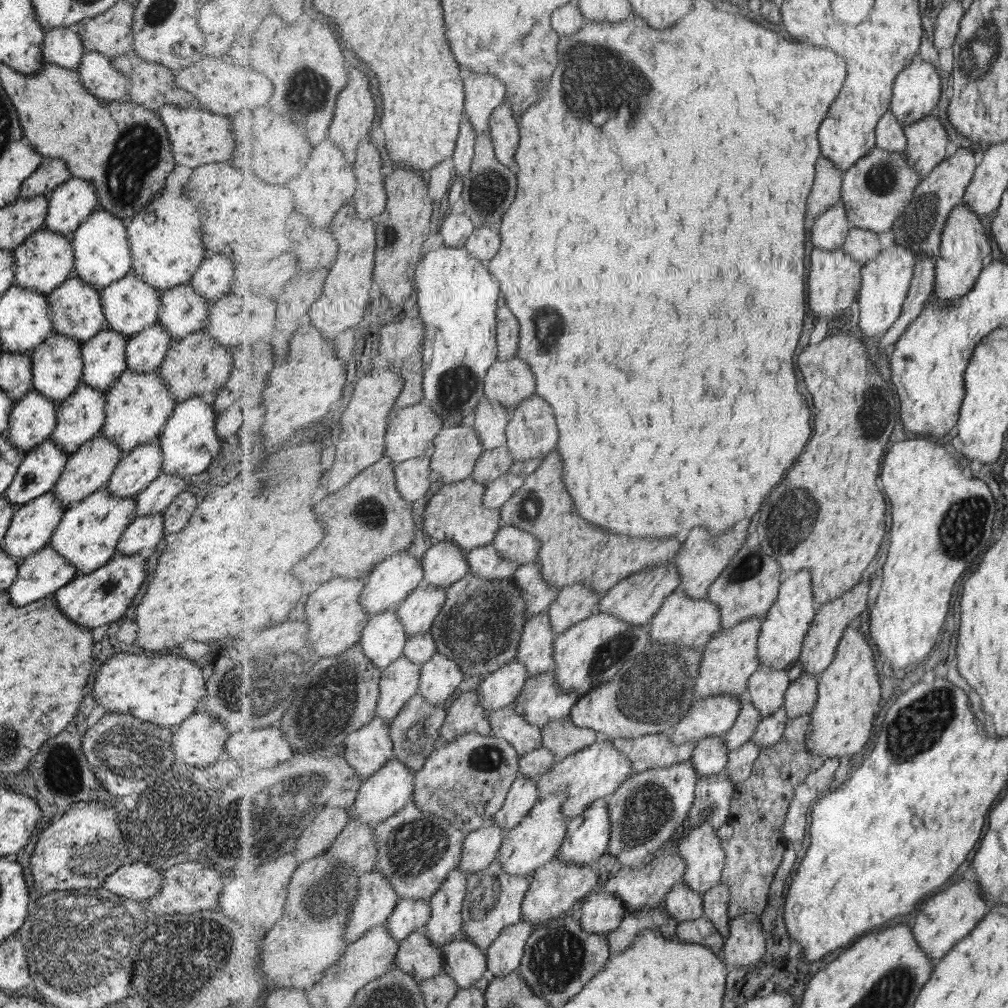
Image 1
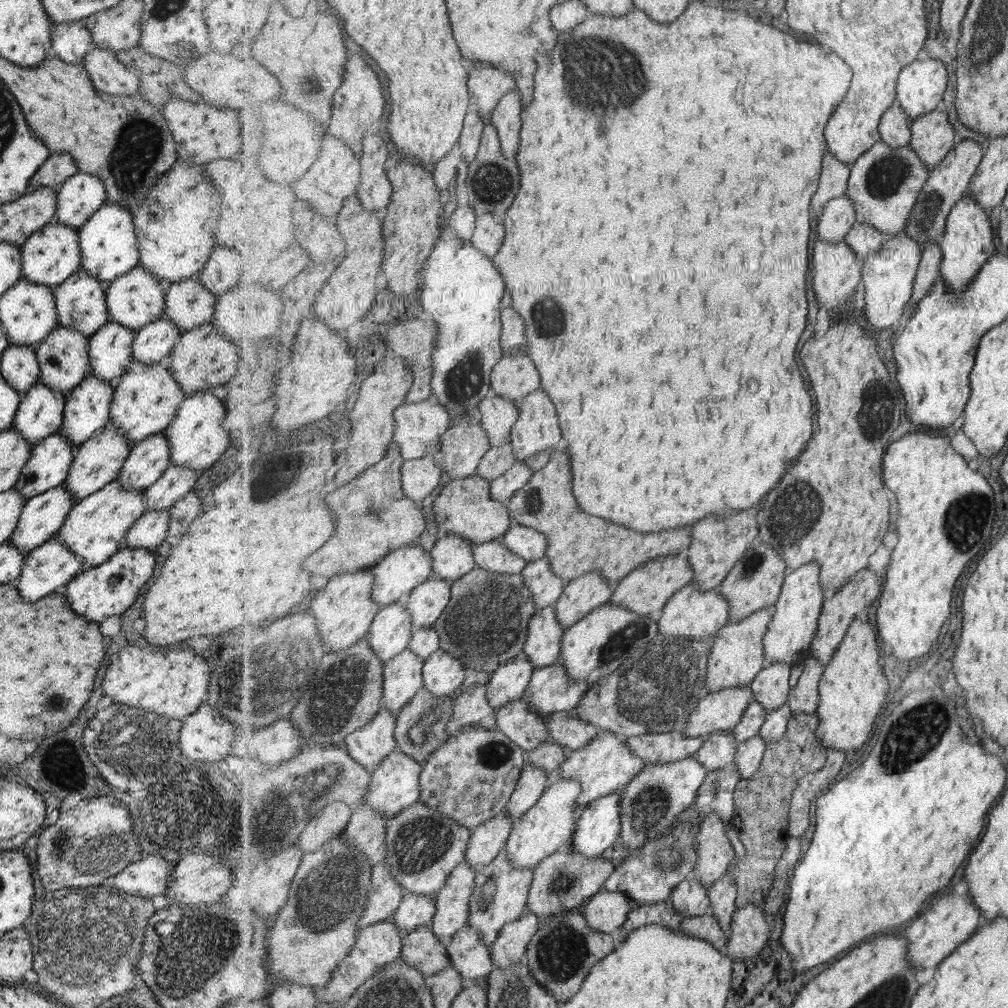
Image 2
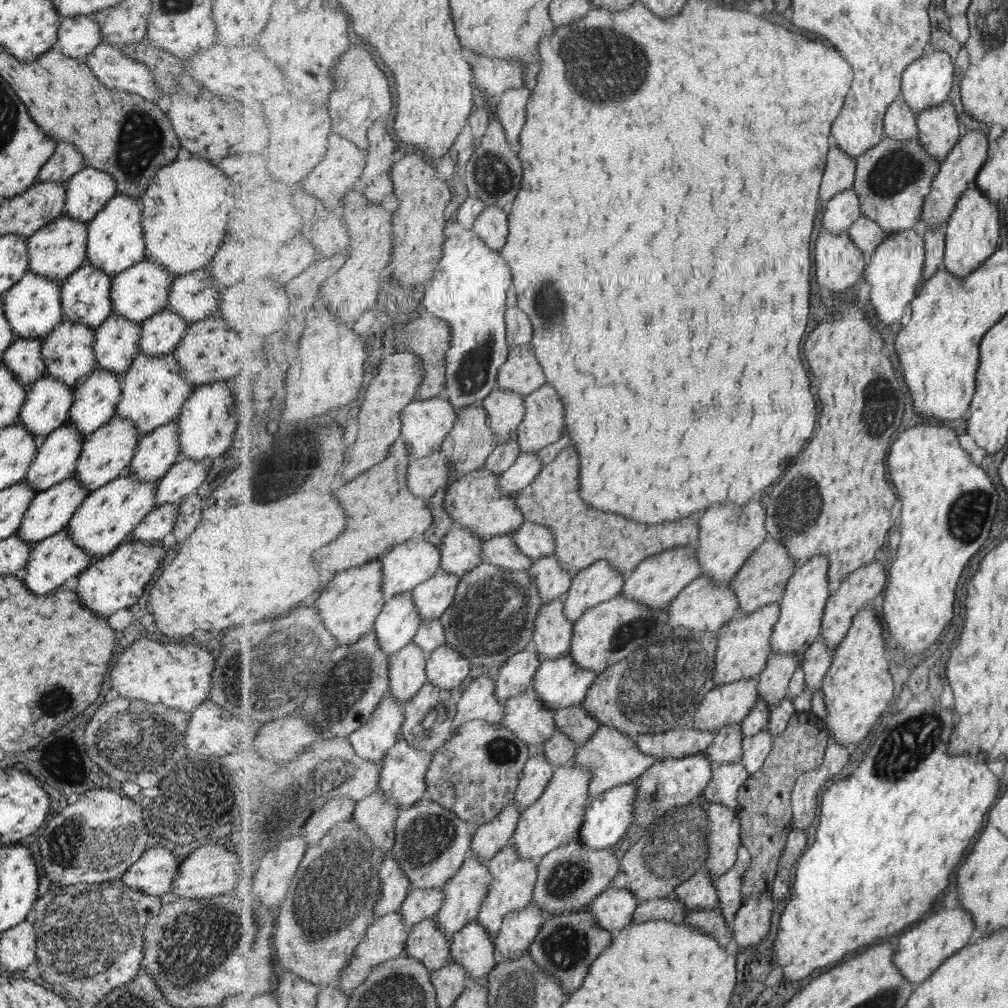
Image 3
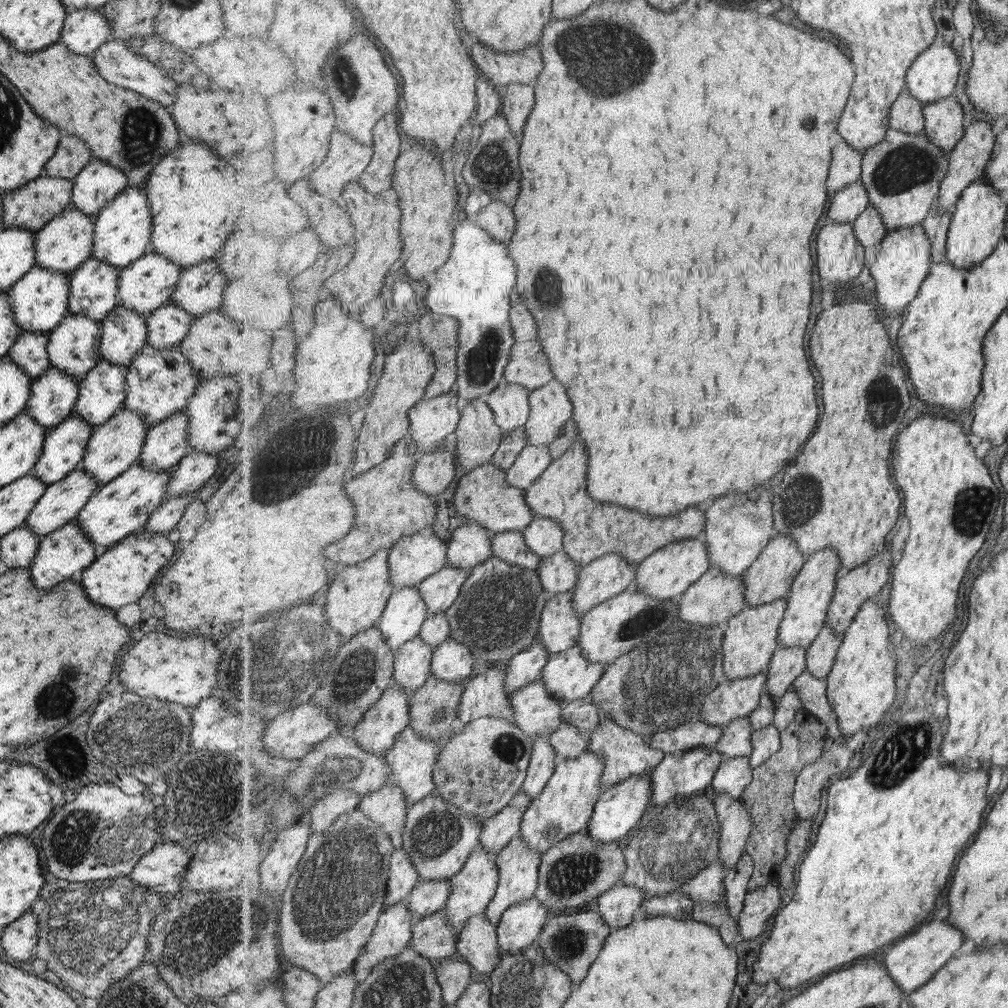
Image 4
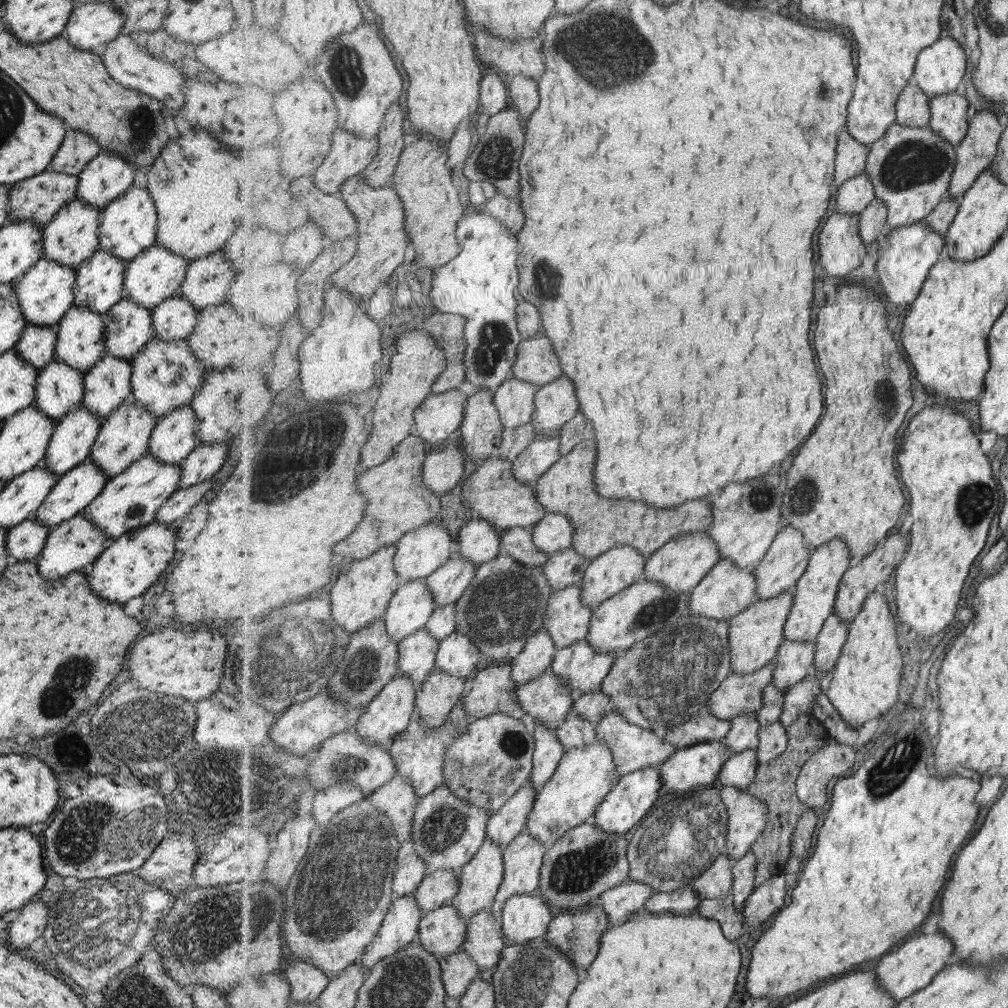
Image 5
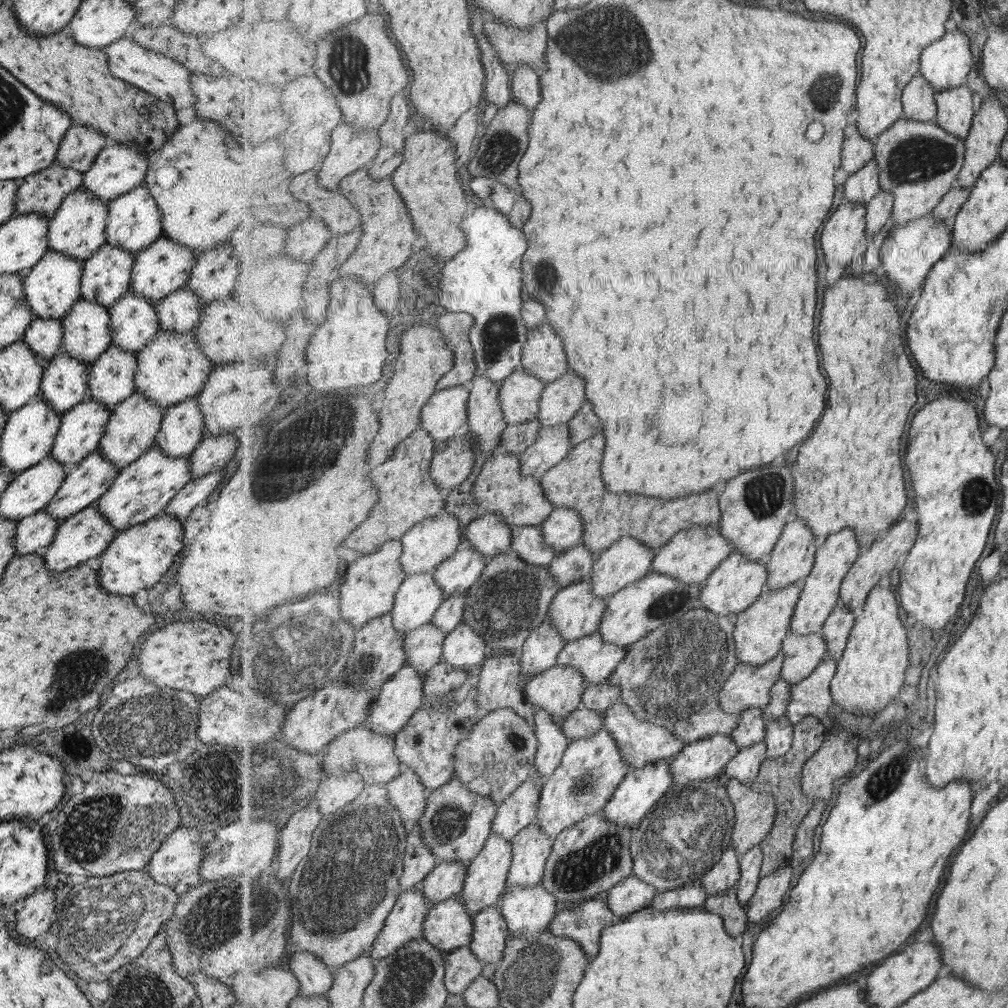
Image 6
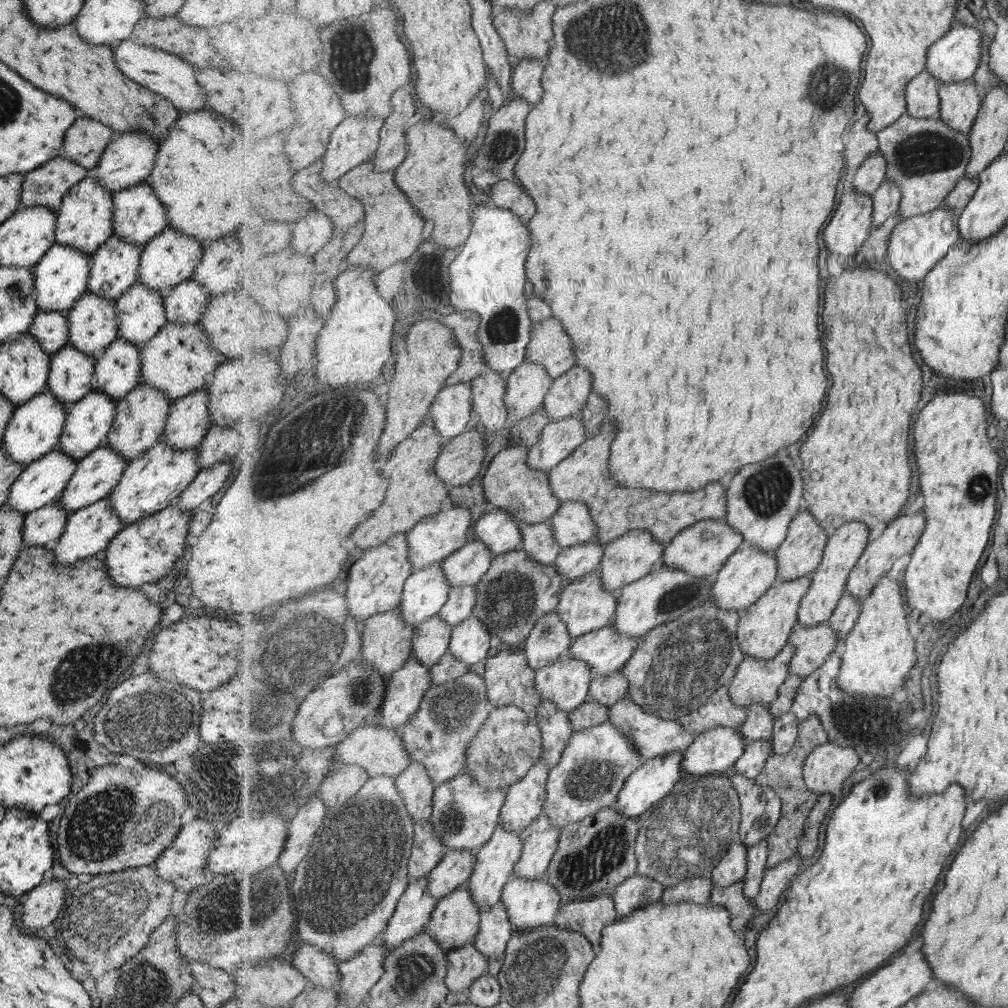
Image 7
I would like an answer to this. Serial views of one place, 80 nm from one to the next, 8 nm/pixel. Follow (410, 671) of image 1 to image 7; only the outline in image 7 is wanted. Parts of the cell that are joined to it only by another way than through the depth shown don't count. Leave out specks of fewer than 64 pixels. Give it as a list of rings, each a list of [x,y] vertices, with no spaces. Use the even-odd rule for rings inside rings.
[[[439,615],[415,627],[413,635],[413,652],[425,666],[436,665],[445,652],[450,650],[454,626]]]

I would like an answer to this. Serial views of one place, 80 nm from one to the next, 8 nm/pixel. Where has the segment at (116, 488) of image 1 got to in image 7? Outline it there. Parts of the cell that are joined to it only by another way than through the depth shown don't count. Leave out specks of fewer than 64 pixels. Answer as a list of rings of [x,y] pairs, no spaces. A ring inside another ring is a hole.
[[[203,388],[171,402],[160,440],[177,450],[197,448],[212,422],[207,398]]]

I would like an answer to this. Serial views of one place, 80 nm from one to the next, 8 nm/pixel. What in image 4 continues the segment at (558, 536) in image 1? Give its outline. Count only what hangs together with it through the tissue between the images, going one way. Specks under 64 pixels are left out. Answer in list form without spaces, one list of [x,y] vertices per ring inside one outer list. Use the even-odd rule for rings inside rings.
[[[578,440],[567,452],[555,459],[549,468],[530,486],[526,491],[526,499],[529,506],[534,510],[534,516],[553,518],[559,521],[565,532],[564,550],[571,558],[586,566],[596,558],[604,554],[621,553],[626,559],[633,564],[639,565],[660,548],[671,544],[672,542],[682,541],[685,539],[701,538],[705,532],[708,518],[706,511],[693,506],[683,512],[683,516],[671,516],[671,518],[657,518],[653,514],[645,514],[641,510],[629,510],[627,506],[609,506],[594,499],[588,491],[588,468],[590,452],[588,446],[583,440]]]

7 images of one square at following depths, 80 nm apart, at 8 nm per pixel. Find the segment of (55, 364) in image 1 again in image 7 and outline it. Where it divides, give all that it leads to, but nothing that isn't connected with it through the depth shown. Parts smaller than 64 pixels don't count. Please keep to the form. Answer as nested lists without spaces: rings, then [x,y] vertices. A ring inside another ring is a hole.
[[[85,292],[65,312],[68,342],[81,353],[95,357],[112,341],[118,331],[114,301]]]

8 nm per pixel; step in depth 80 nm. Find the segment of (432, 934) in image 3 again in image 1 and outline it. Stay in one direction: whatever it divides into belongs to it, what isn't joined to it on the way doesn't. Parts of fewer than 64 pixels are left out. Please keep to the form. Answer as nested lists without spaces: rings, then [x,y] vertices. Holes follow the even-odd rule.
[[[425,930],[410,934],[400,943],[395,966],[423,982],[445,970],[444,950],[431,942]]]

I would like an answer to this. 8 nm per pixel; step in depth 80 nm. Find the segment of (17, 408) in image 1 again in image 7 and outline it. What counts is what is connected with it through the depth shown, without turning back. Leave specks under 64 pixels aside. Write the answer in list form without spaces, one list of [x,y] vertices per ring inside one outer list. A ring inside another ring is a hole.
[[[65,344],[50,356],[46,390],[66,406],[79,402],[93,388],[95,357]]]

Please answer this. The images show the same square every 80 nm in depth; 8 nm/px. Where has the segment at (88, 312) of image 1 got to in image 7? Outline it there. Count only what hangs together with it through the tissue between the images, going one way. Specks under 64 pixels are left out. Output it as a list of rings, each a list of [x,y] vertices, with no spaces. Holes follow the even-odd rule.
[[[113,234],[90,255],[86,290],[114,300],[137,282],[141,247],[121,242]]]

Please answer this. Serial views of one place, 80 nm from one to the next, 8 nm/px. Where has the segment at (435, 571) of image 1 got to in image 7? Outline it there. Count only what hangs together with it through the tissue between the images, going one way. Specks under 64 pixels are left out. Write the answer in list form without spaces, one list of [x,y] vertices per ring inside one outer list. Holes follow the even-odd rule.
[[[491,508],[473,527],[473,536],[489,545],[496,556],[519,549],[524,541],[521,532],[523,522],[519,522],[505,509]]]

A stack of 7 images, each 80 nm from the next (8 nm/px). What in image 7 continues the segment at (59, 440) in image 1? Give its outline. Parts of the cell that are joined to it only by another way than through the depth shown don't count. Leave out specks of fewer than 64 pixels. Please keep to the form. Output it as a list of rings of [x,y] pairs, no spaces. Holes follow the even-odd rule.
[[[117,337],[94,359],[92,388],[117,402],[140,383],[140,346]]]

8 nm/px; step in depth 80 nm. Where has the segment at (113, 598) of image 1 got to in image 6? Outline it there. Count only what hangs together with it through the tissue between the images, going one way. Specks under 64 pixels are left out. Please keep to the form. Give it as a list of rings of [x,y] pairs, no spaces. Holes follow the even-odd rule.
[[[165,513],[118,531],[100,554],[101,561],[96,570],[99,574],[97,583],[105,592],[121,596],[135,594],[141,588],[147,589],[159,582],[159,578],[173,564],[173,558],[184,550],[183,540],[182,520]]]

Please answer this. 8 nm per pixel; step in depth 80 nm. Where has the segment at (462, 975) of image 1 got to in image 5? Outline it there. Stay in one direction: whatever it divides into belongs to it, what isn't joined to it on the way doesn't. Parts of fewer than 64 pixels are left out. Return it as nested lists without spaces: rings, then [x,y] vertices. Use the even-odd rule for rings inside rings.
[[[483,910],[468,921],[468,937],[462,950],[469,953],[481,967],[481,970],[499,967],[503,962],[503,950],[507,948],[507,942],[504,938],[504,927],[502,921],[496,917],[490,910]]]

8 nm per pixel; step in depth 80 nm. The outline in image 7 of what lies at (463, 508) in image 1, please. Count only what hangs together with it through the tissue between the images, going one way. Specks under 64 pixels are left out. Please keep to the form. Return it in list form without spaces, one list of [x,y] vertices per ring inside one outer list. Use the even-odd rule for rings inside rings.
[[[518,446],[499,451],[491,460],[481,486],[491,508],[505,509],[523,524],[550,520],[560,510],[562,500],[553,492],[549,471],[538,471],[528,463],[529,447]]]

